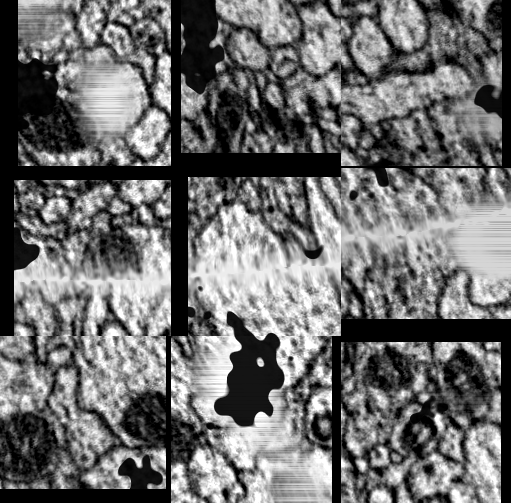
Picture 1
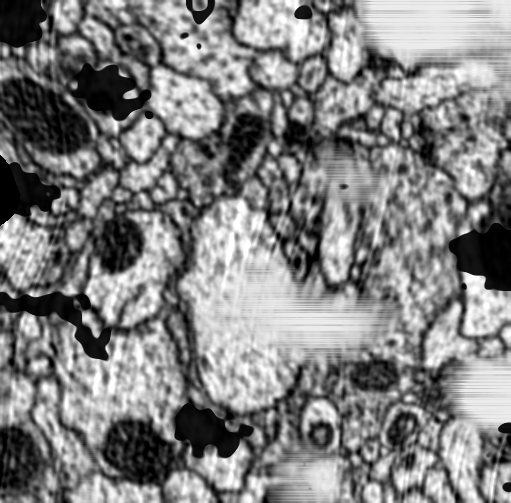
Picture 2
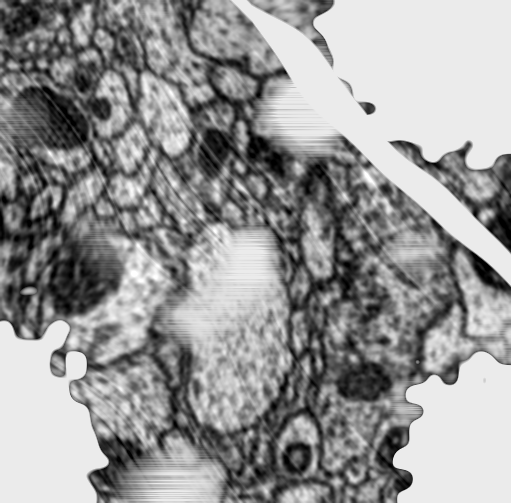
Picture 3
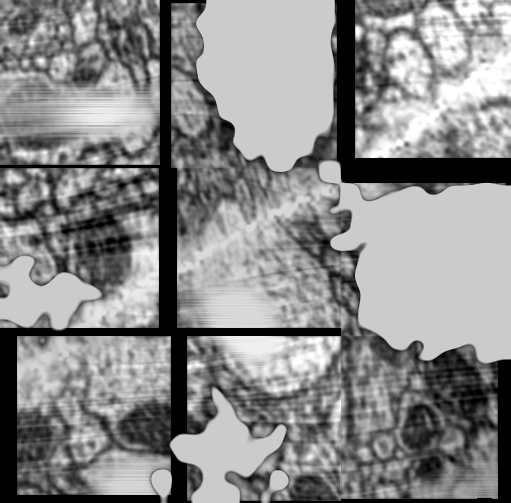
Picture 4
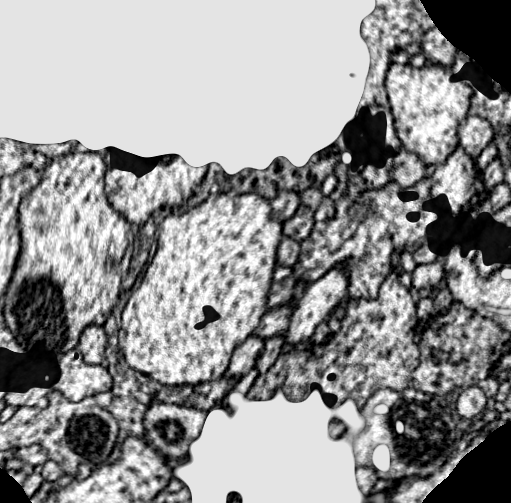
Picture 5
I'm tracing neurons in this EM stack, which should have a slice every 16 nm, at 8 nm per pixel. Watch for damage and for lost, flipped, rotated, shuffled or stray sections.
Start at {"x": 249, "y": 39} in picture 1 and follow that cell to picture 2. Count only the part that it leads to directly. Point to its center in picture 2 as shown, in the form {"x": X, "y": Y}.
{"x": 272, "y": 70}

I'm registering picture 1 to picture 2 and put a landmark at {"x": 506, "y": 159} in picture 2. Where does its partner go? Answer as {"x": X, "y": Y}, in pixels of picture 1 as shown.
{"x": 493, "y": 176}

